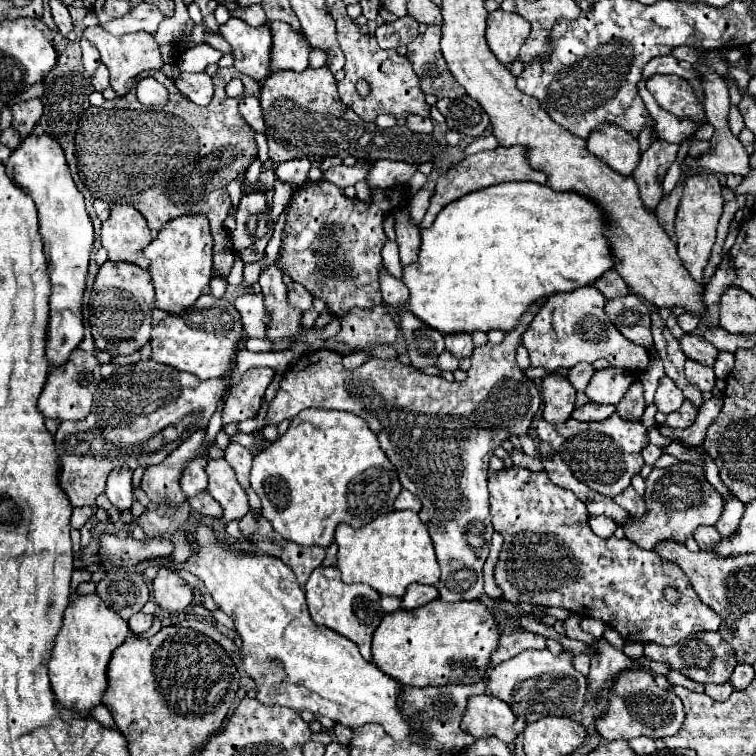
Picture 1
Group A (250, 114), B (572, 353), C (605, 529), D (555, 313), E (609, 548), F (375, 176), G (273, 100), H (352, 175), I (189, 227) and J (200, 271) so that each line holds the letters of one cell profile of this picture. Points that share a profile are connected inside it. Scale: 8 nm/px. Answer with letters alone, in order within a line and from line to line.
A
B D
C
E
F
G
H
I J

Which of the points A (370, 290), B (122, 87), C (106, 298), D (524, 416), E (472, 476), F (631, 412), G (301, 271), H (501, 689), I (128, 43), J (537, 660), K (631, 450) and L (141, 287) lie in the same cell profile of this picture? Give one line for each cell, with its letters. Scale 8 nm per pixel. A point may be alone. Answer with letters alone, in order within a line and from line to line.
A G
B I
C L
D E
F
H J
K

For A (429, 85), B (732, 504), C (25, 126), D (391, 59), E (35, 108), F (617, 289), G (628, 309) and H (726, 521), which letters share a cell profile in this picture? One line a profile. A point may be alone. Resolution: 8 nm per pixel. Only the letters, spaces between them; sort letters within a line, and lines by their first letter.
A
B H
C E
D
F
G

